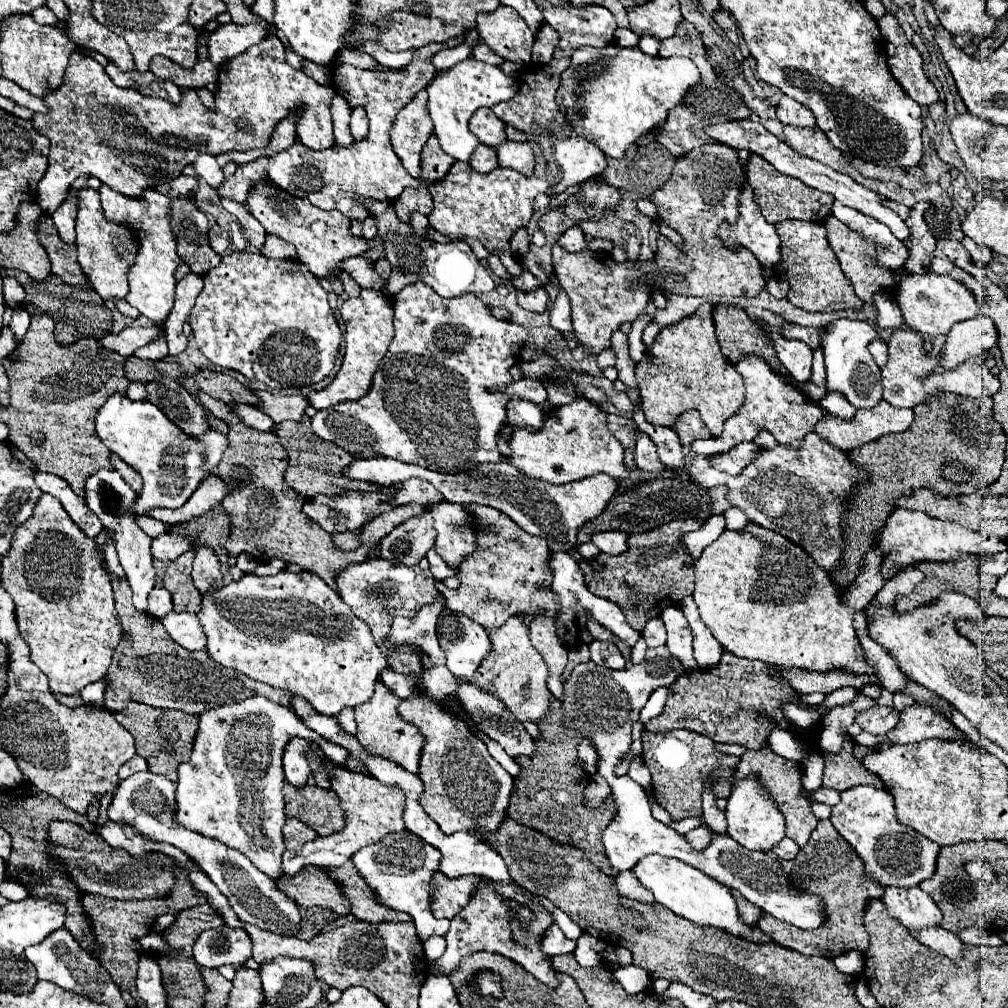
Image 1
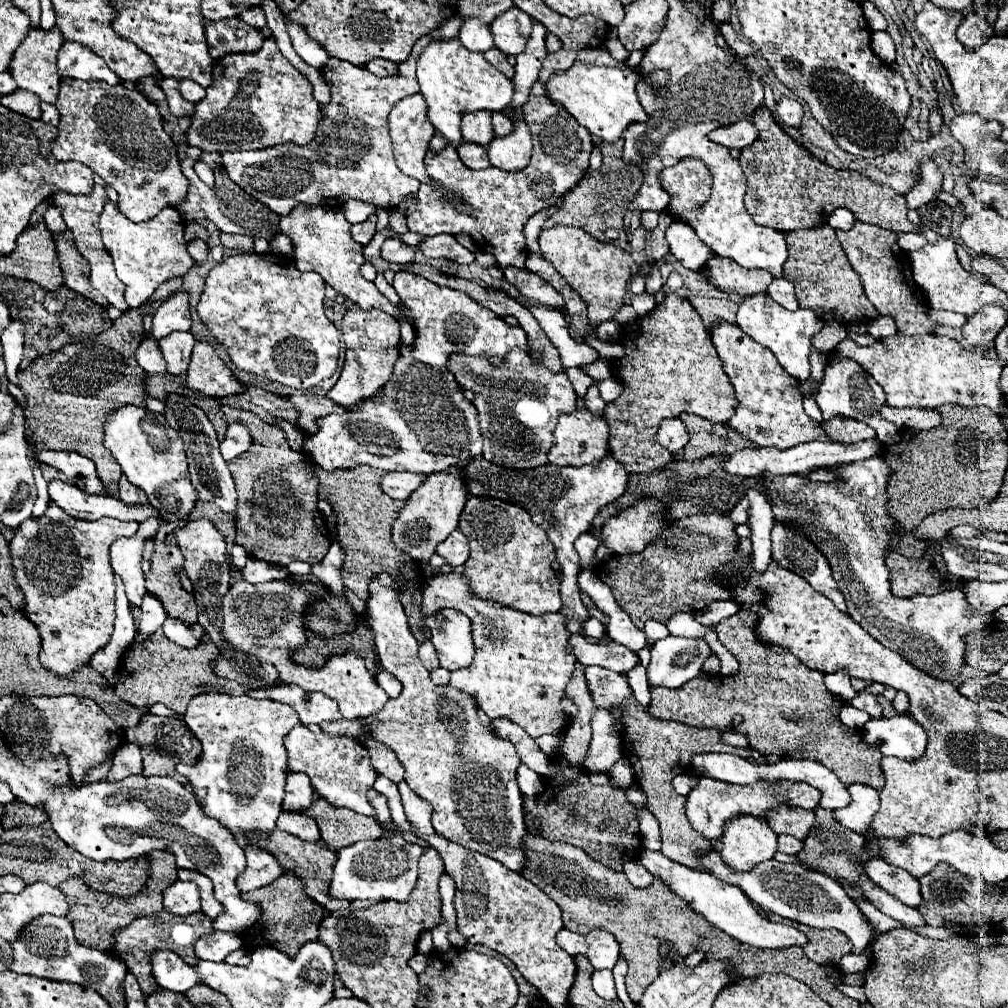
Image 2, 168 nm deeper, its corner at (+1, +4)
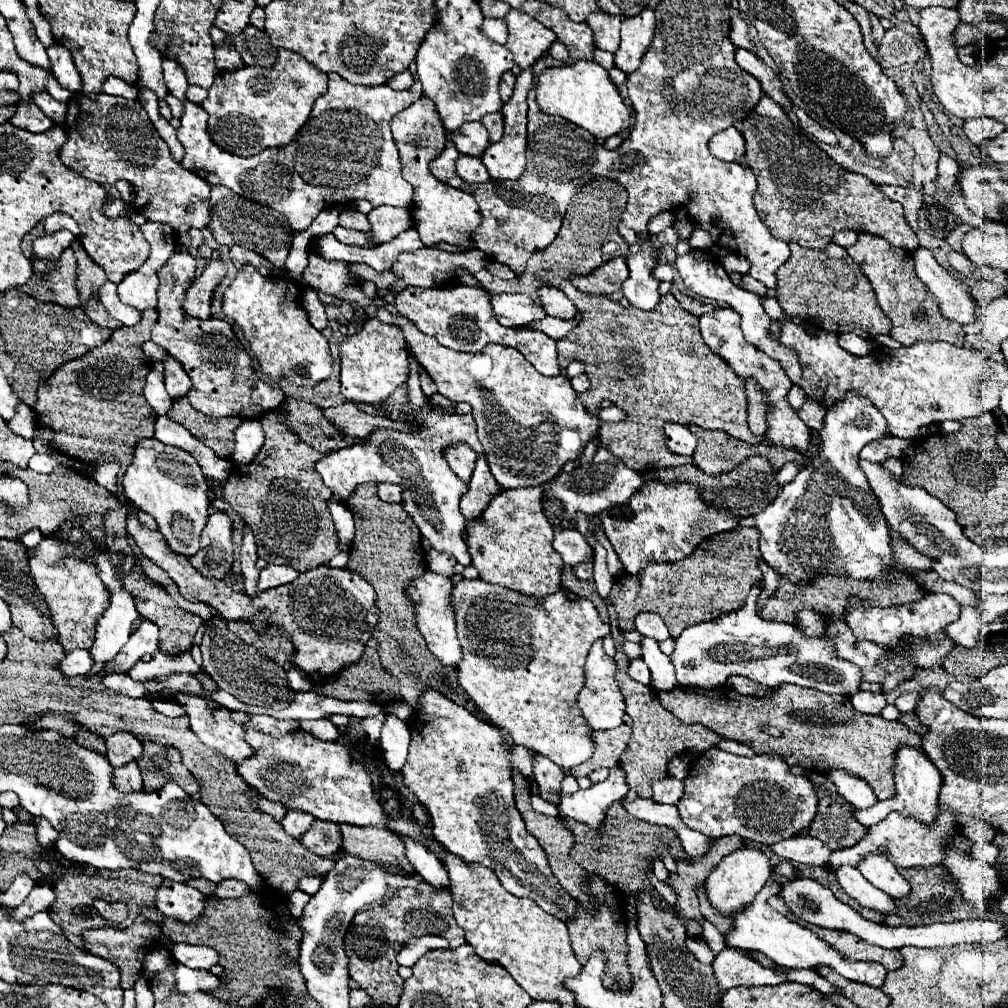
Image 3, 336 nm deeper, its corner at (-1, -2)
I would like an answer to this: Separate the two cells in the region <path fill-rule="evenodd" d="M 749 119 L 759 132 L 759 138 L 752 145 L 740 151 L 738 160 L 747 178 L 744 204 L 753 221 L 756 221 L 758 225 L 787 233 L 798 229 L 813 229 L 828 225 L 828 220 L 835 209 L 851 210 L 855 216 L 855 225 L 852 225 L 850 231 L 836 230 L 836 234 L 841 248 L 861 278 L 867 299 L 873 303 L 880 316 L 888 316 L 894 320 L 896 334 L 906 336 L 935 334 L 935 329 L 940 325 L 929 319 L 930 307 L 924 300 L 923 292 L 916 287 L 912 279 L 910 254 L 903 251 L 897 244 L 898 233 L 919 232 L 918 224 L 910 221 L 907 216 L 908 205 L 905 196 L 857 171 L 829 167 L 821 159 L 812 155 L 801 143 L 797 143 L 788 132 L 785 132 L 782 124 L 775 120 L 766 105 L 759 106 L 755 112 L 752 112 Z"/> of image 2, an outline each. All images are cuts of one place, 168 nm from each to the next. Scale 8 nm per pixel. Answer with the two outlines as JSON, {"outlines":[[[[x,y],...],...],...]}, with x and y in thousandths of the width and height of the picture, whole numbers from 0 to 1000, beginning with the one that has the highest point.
{"outlines":[[[[760,104],[753,105],[743,118],[753,131],[753,137],[734,150],[732,159],[741,177],[738,202],[752,223],[776,231],[807,227],[821,223],[825,210],[836,206],[844,208],[848,218],[889,232],[912,230],[911,222],[900,214],[901,203],[897,193],[850,170],[822,166],[779,131]]],[[[849,218],[843,229],[829,228],[834,246],[854,276],[860,297],[866,301],[873,313],[885,315],[891,332],[928,331],[933,322],[922,316],[921,301],[905,277],[903,252],[890,242],[890,232],[864,221]]]]}

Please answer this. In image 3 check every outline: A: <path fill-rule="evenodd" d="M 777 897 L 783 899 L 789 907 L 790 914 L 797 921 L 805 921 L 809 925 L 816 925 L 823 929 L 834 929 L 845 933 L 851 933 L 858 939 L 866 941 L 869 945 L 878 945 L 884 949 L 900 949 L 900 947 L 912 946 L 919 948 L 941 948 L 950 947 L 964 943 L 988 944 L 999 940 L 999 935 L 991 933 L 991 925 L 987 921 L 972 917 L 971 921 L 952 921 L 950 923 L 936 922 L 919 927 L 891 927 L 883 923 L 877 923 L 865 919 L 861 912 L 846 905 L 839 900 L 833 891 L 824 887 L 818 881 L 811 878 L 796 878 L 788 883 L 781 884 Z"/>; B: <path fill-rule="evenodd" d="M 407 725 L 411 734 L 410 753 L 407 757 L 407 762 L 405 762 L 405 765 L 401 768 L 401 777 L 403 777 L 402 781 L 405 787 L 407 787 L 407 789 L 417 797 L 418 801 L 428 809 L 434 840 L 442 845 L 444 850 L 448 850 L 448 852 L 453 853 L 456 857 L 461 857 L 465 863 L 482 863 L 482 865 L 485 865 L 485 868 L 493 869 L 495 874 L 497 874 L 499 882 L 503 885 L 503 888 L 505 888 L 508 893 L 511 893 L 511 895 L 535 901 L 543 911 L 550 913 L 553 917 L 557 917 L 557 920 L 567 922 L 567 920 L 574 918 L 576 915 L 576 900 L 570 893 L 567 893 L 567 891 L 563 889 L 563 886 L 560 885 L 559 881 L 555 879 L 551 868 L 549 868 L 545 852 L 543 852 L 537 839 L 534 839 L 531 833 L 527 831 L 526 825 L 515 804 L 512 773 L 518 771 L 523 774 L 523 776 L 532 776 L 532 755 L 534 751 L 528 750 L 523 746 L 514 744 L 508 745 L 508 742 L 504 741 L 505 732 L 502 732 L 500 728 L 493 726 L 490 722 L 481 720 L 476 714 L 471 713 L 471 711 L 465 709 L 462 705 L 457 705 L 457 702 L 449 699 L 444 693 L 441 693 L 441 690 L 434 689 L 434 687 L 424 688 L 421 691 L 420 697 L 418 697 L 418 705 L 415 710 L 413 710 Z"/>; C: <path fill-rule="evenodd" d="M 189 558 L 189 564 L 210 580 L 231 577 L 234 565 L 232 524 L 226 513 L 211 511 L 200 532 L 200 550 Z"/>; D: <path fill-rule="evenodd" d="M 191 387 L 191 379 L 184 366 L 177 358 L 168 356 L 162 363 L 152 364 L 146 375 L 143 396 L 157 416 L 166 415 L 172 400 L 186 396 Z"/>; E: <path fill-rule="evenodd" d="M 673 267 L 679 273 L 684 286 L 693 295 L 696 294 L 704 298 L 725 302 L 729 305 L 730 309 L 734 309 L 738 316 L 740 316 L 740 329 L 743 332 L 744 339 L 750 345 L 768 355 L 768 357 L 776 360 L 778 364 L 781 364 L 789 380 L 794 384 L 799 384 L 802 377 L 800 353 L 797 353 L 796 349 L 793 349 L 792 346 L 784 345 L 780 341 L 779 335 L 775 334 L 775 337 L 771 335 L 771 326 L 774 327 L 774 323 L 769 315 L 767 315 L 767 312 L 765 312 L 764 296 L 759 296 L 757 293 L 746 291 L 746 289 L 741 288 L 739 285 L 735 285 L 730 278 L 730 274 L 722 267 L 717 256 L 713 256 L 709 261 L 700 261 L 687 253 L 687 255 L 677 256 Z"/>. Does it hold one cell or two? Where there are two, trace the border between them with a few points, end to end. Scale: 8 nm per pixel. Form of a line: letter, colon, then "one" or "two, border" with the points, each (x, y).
A: one
B: one
C: one
D: two, border (162, 363), (163, 383), (166, 393), (172, 399)
E: one

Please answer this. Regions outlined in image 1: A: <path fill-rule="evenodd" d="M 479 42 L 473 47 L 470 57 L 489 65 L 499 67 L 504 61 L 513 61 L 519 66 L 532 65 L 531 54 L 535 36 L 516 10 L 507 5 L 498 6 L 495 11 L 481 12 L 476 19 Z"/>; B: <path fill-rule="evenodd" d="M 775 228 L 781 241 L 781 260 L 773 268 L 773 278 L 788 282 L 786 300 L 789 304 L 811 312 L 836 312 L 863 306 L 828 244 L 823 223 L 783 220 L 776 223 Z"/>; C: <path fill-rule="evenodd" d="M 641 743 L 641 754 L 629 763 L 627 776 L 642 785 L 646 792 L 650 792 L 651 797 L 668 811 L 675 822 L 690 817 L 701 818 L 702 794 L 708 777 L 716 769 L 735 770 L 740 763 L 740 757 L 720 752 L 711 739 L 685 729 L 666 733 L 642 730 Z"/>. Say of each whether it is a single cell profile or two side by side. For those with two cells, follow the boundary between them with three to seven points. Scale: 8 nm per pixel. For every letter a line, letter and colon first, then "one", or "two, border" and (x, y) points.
A: two, border (479, 41), (482, 41), (504, 60)
B: one
C: two, border (642, 753), (643, 761), (650, 773), (650, 792), (655, 797)

